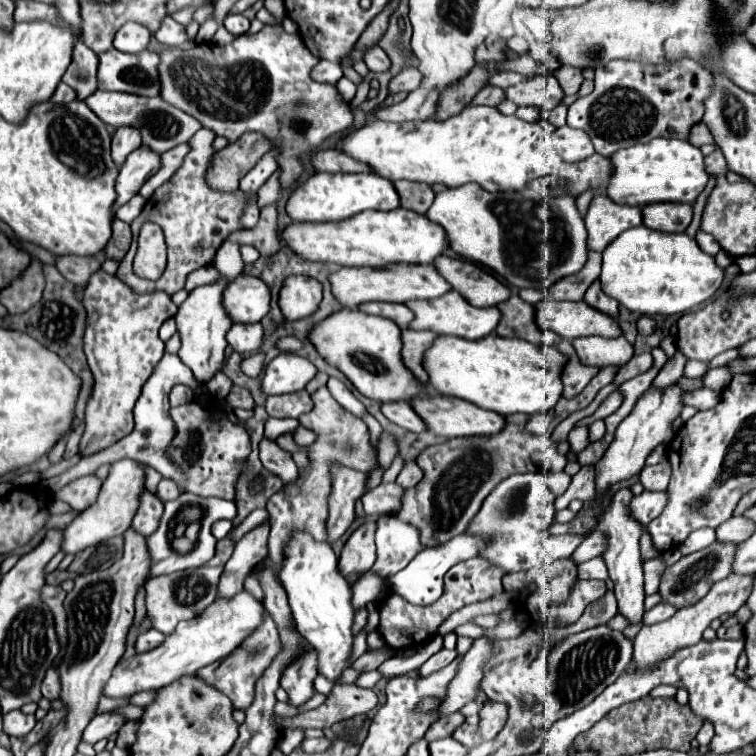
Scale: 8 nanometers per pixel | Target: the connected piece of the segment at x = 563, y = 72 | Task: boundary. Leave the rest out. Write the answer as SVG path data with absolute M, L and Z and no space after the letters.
M561 66L559 70L555 70L555 78L559 80L559 84L561 84L561 88L563 88L563 92L567 96L577 94L577 90L579 90L579 86L583 82L581 70L575 70L573 66L571 68L569 66Z

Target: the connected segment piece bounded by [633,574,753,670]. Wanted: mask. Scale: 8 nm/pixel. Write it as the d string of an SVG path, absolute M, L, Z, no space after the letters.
M729 574L727 578L719 580L707 592L707 596L701 598L699 604L677 610L675 616L665 622L659 622L653 626L643 626L633 640L633 666L635 666L635 670L653 670L659 662L667 660L677 650L697 644L701 640L703 630L711 624L711 620L719 618L721 614L735 614L745 604L747 596L751 594L751 582L753 582L753 576Z

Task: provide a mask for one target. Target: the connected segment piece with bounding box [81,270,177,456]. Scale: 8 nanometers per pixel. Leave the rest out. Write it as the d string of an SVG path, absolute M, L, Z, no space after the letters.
M99 270L89 278L83 294L87 310L85 356L93 374L93 392L87 402L87 426L81 438L81 452L89 456L115 444L133 430L133 406L141 394L141 386L147 382L165 352L159 328L167 318L175 316L177 306L167 292L157 290L137 294L105 270Z

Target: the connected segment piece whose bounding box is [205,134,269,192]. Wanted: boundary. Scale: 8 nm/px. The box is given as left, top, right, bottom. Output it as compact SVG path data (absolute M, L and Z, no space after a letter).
M243 134L235 144L215 152L207 168L207 184L219 192L235 192L239 180L269 150L269 142L261 134Z

